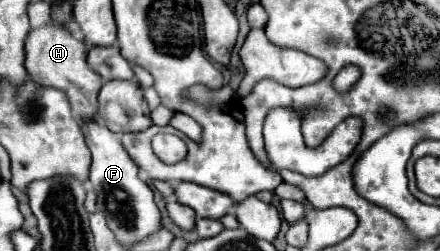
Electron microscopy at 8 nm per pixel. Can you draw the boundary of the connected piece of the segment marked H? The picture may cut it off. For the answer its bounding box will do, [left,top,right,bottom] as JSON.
[26,26,102,120]

